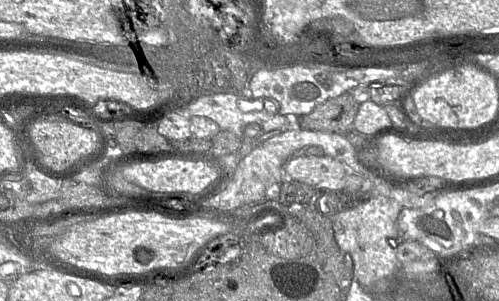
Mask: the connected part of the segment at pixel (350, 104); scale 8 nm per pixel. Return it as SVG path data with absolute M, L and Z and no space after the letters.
M343 93L326 100L310 113L293 120L296 126L303 129L346 135L354 130L354 120L359 105L350 93Z

